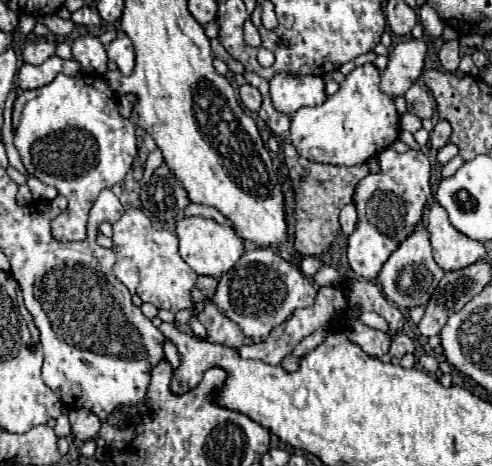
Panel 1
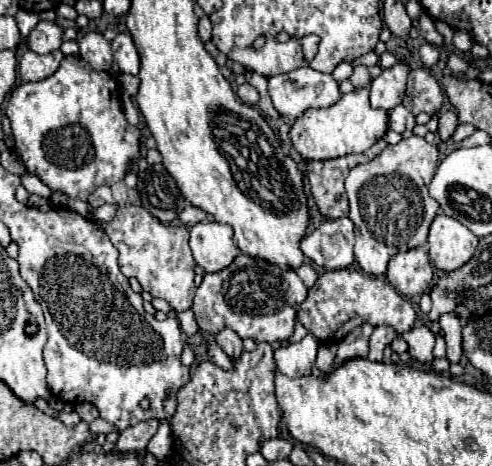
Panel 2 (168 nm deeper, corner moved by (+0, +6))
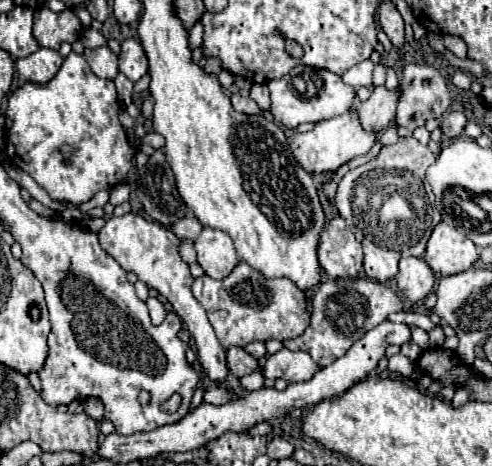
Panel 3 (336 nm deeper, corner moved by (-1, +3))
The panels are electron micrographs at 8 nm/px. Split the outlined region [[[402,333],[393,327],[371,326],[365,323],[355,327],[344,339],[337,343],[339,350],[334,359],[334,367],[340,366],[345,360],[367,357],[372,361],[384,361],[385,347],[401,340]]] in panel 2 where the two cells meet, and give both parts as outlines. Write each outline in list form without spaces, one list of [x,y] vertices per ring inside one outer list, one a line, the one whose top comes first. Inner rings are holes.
[[[365,323],[360,327],[355,327],[344,339],[341,339],[339,343],[337,343],[339,350],[336,354],[337,357],[334,359],[333,366],[340,366],[345,360],[367,357],[369,340],[373,330],[374,326]]]
[[[384,325],[374,327],[369,340],[367,358],[372,361],[384,361],[385,347],[401,340],[401,337],[402,333],[397,332],[393,327]]]

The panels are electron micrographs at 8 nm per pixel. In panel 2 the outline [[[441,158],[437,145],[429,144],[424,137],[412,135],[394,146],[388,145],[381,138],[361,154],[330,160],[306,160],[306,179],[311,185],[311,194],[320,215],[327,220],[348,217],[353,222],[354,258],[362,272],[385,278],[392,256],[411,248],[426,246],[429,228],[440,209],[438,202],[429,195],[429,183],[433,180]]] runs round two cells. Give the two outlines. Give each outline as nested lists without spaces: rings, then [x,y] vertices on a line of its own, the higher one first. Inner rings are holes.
[[[412,135],[394,146],[388,145],[370,162],[359,164],[350,170],[344,188],[349,200],[348,218],[354,225],[354,258],[362,272],[385,278],[392,256],[411,248],[426,246],[429,228],[440,209],[438,202],[429,195],[429,183],[433,180],[441,158],[437,145],[429,144],[424,137]]]
[[[381,138],[377,140],[371,148],[368,148],[365,152],[361,152],[361,154],[351,154],[351,156],[332,158],[330,160],[306,160],[306,179],[309,180],[311,194],[313,199],[315,199],[315,204],[317,204],[320,215],[324,219],[336,220],[336,218],[348,217],[350,212],[349,200],[344,188],[344,182],[345,179],[347,179],[347,175],[355,166],[366,164],[366,162],[370,162],[373,158],[379,156],[387,146],[388,144],[386,141]]]

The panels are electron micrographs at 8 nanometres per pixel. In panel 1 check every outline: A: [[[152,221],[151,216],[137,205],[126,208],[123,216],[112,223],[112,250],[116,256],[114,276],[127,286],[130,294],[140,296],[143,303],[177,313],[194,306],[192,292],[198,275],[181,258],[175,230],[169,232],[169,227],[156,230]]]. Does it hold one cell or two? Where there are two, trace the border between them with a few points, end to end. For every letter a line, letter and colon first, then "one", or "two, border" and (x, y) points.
A: one

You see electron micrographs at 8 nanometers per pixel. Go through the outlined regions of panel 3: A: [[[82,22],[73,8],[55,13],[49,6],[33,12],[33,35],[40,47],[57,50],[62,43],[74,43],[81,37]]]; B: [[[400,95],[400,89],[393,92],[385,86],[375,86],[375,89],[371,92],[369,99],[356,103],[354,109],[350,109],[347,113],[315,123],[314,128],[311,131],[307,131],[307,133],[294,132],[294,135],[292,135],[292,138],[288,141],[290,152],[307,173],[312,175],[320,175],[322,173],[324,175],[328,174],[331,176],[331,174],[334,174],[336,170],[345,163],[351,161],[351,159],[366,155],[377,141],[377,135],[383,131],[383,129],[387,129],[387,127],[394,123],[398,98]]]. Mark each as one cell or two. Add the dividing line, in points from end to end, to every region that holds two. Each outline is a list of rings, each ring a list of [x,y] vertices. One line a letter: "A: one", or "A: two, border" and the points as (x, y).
A: one
B: two, border (355, 109), (359, 123), (367, 130), (377, 134)

